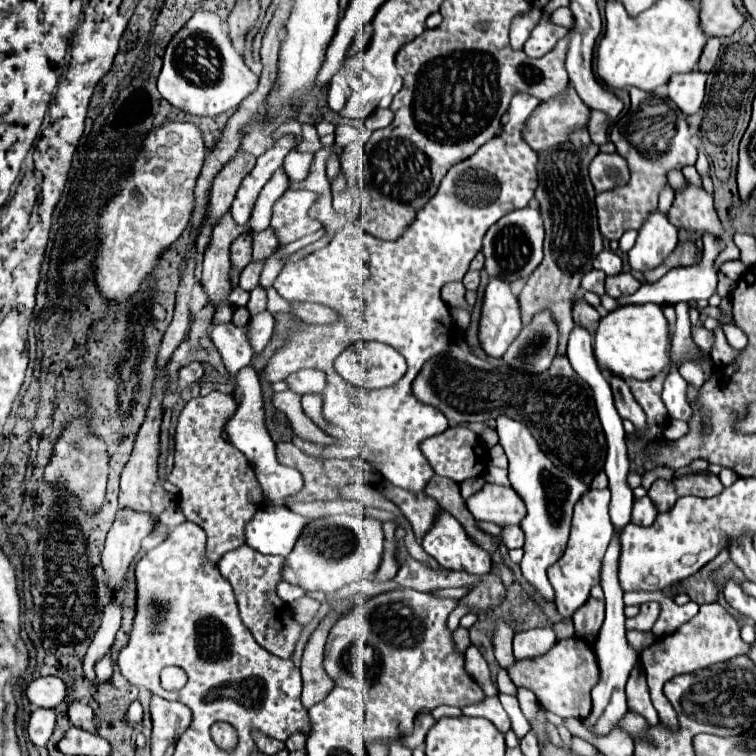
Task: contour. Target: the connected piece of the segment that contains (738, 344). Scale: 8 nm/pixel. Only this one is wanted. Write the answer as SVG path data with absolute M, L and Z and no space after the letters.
M726 326L726 328L724 328L724 334L726 334L728 344L730 344L734 350L744 350L744 346L748 344L746 334L744 334L740 328L736 328L736 326Z

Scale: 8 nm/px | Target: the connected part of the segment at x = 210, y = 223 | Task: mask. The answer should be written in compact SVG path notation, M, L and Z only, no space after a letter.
M238 152L238 156L234 156L214 178L212 182L212 190L210 190L210 206L208 206L208 214L206 214L206 222L202 226L202 244L208 240L208 234L212 232L214 224L218 222L218 218L230 210L238 184L240 180L254 168L256 158L250 156L248 152Z

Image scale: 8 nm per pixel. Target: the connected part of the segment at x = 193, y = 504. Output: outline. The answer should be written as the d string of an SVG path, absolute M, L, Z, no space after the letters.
M220 391L192 398L178 418L174 470L168 476L168 480L180 488L178 504L184 516L206 532L206 556L212 562L218 562L228 550L244 544L244 526L264 502L260 484L246 456L220 436L224 420L235 412L232 395Z

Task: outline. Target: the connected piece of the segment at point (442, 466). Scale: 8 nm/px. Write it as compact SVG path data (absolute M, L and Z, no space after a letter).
M456 426L456 428L448 428L446 432L426 438L422 444L422 454L426 456L428 464L434 468L434 474L438 476L450 476L450 480L454 480L456 484L468 480L468 478L476 478L484 472L484 468L488 466L488 448L482 444L482 440L470 432L466 426Z

